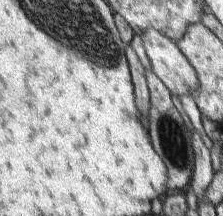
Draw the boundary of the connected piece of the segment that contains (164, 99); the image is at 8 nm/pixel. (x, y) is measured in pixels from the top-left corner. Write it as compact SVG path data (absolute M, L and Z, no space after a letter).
M146 70L148 85L151 93L150 110L150 136L153 147L158 155L164 159L168 167L168 189L178 191L184 189L186 185L192 183L194 177L194 161L196 161L195 151L193 150L193 129L186 127L186 121L178 107L174 105L174 97L168 86L154 73L154 70Z

